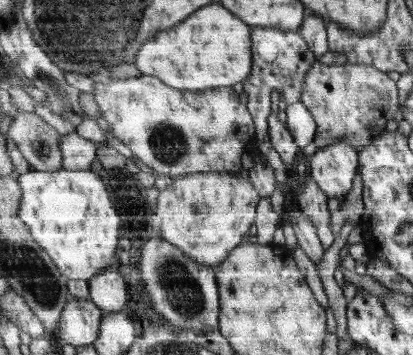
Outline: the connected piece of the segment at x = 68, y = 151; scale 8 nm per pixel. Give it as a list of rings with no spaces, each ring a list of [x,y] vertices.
[[[77,132],[62,136],[62,157],[64,157],[63,169],[70,171],[88,171],[92,169],[92,163],[98,157],[98,147],[94,141],[84,139]]]

